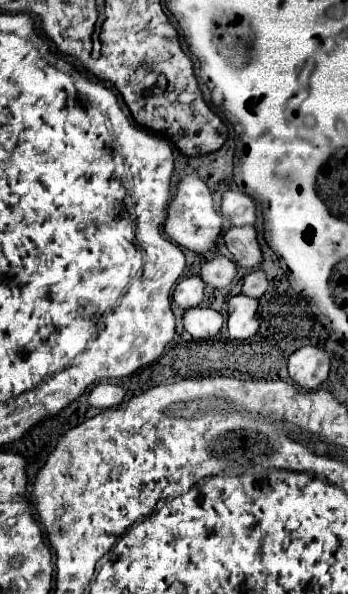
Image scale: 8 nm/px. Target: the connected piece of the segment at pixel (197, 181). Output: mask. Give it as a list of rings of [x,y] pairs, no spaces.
[[[188,174],[178,180],[176,192],[168,204],[164,232],[168,234],[170,240],[174,240],[176,244],[180,244],[192,252],[206,254],[206,252],[214,250],[216,240],[220,238],[220,232],[222,232],[222,214],[214,208],[212,194],[208,192],[208,186],[196,174]]]

